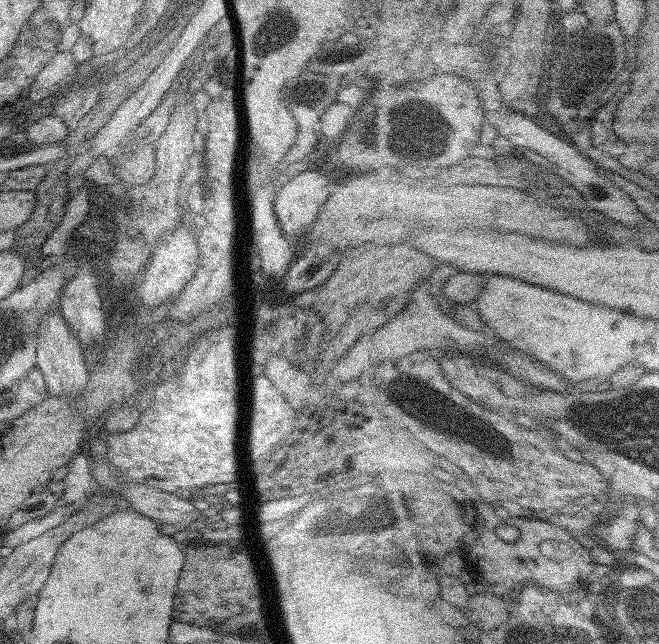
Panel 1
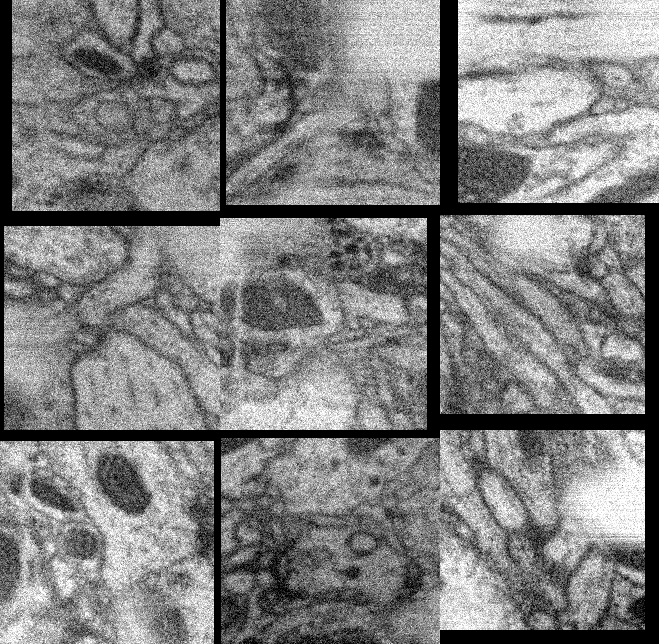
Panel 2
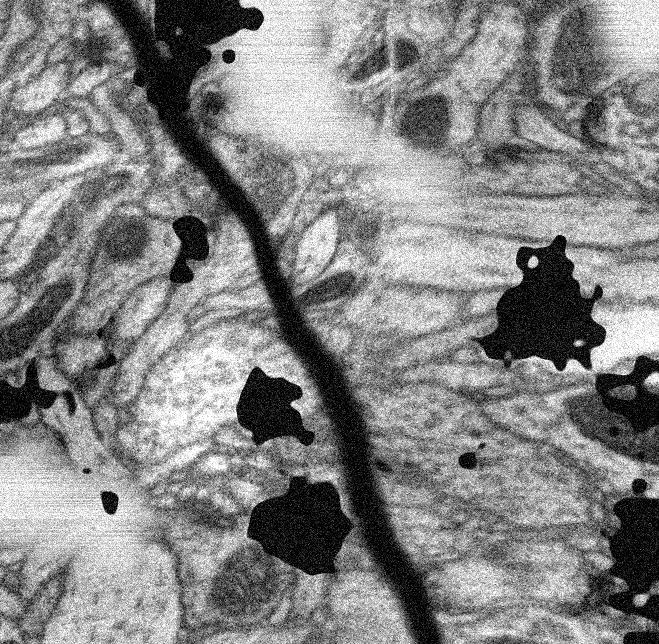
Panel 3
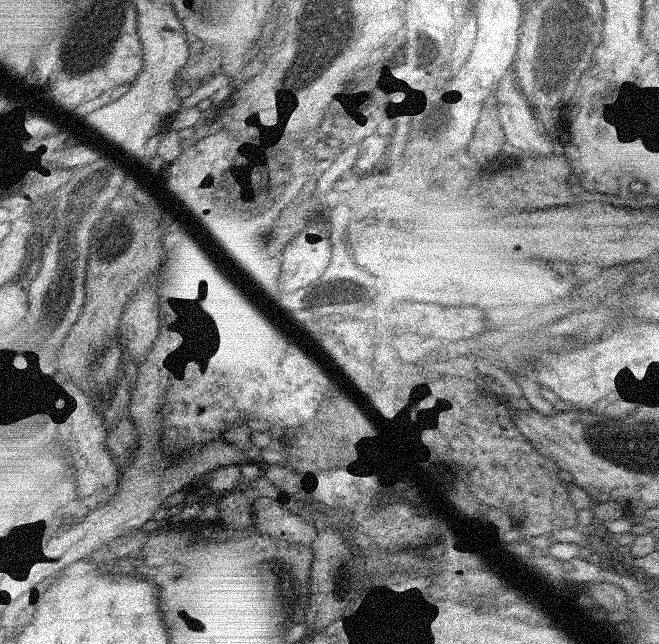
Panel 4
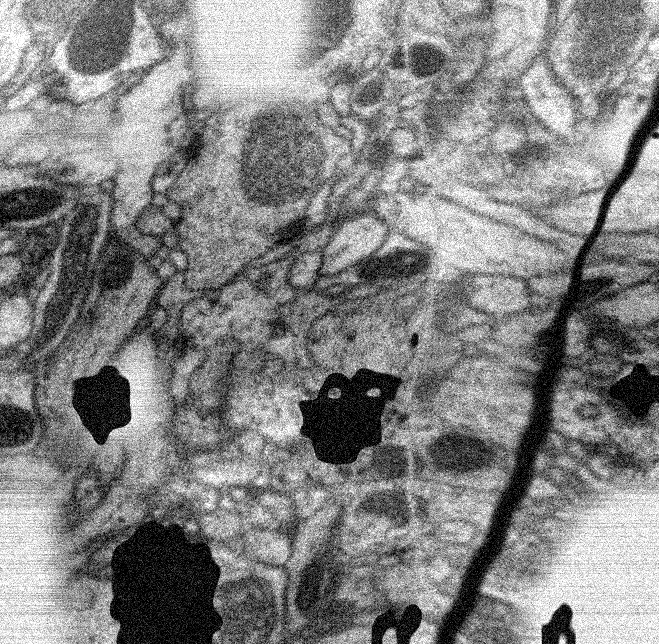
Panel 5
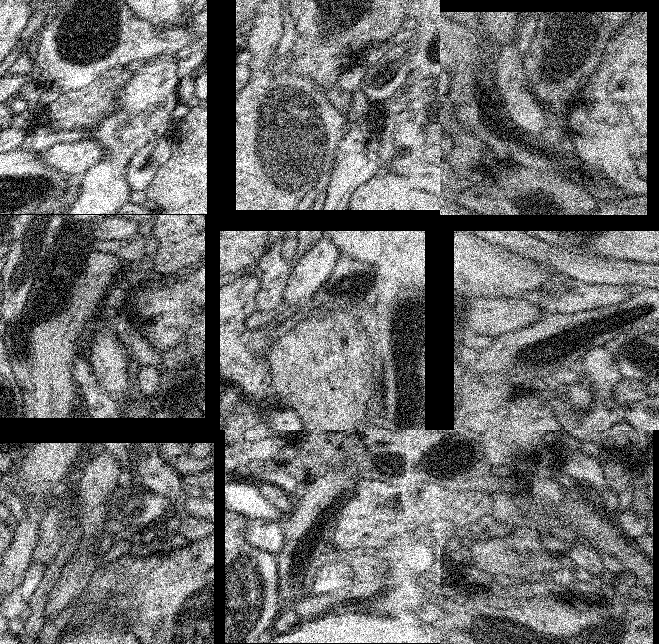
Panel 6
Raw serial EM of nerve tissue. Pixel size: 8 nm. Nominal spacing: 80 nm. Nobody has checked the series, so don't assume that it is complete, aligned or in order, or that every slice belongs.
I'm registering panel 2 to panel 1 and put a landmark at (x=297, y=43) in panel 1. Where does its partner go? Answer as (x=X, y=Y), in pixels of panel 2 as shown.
(x=99, y=495)

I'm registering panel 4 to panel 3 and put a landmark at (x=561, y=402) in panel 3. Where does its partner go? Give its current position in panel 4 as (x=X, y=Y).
(x=570, y=422)

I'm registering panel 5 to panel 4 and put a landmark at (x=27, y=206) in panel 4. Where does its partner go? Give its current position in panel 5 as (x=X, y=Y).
(x=33, y=223)

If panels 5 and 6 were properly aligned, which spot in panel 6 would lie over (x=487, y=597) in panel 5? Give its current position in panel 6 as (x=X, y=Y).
(x=511, y=620)

